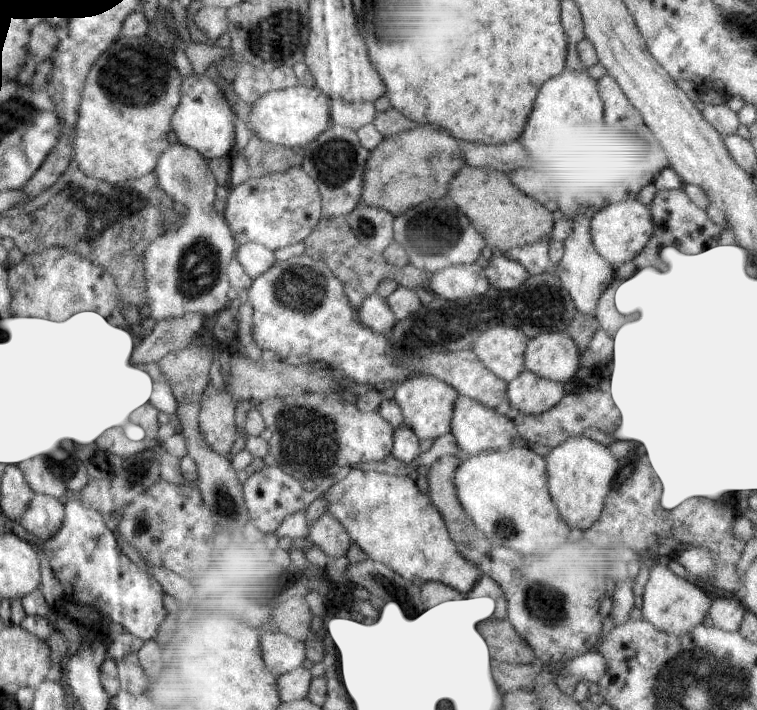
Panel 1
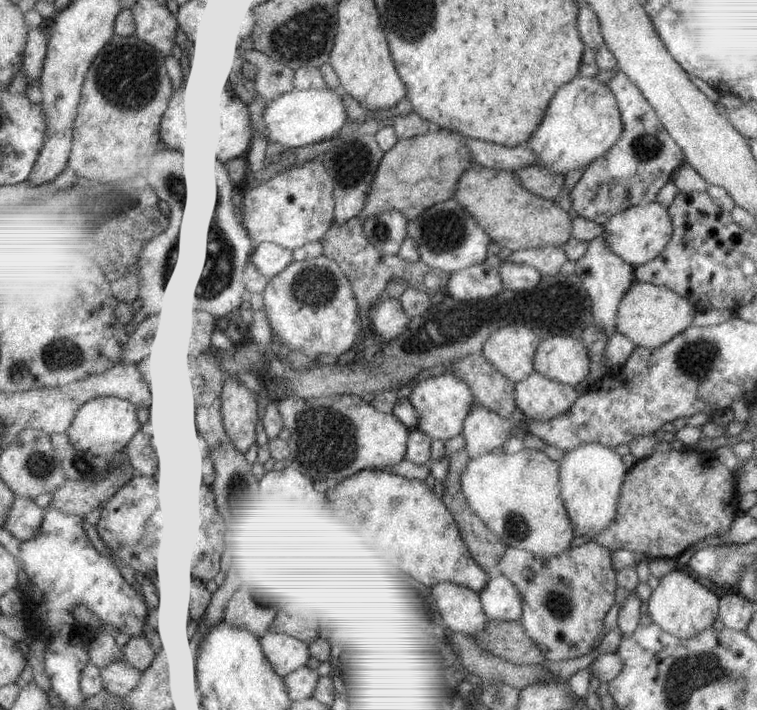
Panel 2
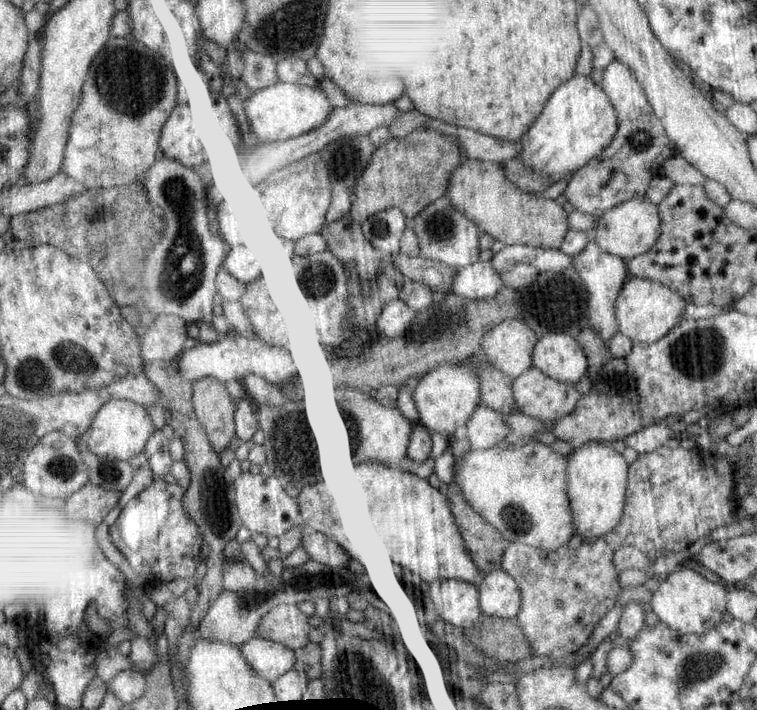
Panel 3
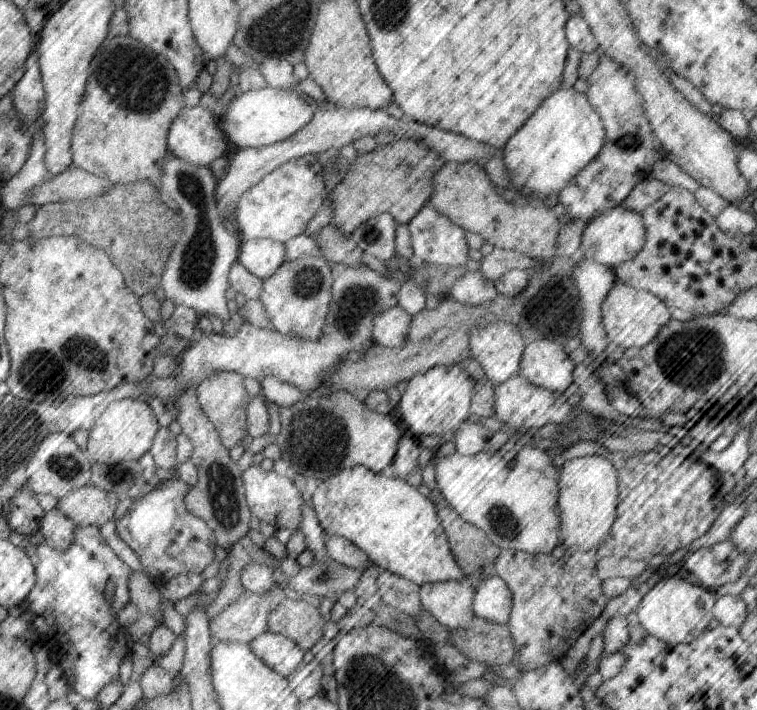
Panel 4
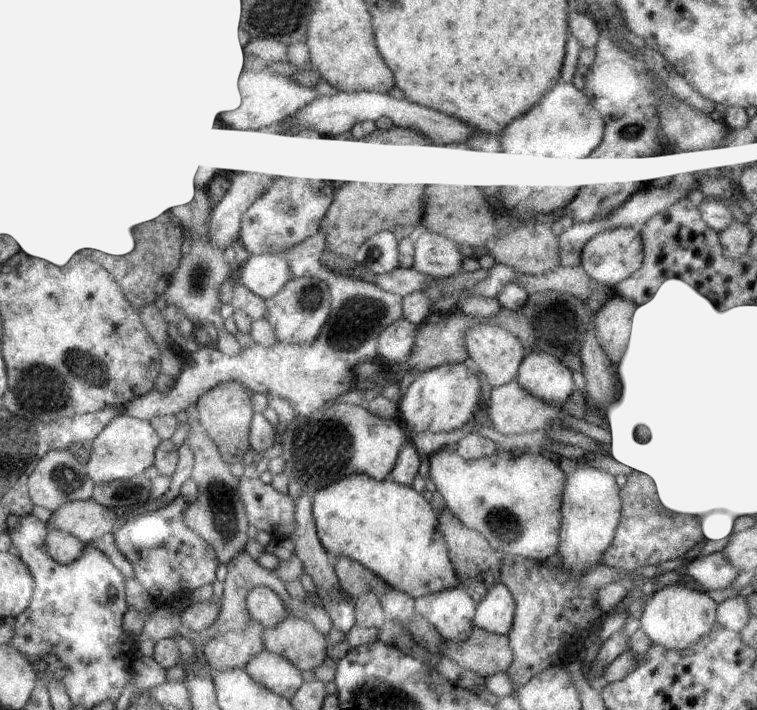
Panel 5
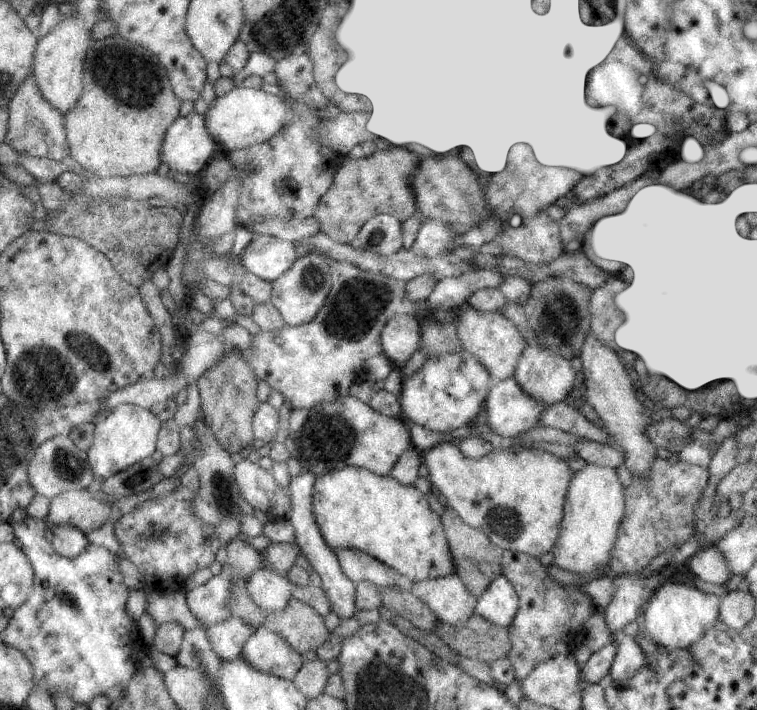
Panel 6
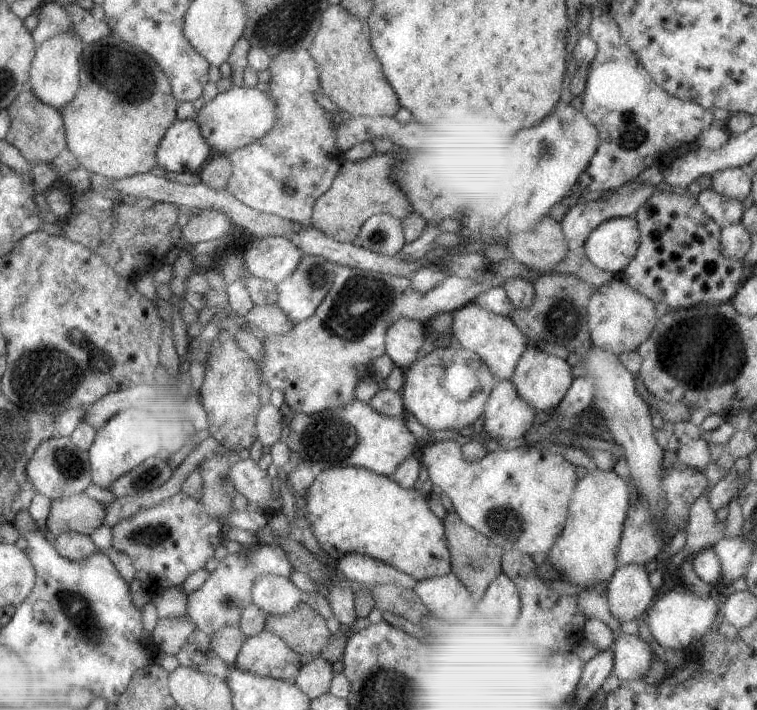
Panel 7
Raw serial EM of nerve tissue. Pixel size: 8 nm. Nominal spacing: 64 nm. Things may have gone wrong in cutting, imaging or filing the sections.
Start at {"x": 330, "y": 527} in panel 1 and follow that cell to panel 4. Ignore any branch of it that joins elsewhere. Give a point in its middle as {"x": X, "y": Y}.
{"x": 346, "y": 553}

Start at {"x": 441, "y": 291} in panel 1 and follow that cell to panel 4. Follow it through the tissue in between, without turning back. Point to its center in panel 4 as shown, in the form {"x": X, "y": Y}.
{"x": 472, "y": 289}

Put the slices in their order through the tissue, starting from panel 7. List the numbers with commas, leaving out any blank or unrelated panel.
7, 6, 5, 4, 3, 2, 1

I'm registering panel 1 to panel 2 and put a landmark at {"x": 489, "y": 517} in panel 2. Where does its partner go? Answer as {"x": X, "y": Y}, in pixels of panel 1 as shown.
{"x": 477, "y": 516}

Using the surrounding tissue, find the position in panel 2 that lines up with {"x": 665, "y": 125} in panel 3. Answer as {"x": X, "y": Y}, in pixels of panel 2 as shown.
{"x": 672, "y": 131}

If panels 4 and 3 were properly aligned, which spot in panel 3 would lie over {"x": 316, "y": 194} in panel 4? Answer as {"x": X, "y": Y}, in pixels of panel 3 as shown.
{"x": 327, "y": 189}

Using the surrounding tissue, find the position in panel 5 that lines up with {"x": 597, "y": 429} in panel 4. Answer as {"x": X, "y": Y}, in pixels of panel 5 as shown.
{"x": 597, "y": 439}

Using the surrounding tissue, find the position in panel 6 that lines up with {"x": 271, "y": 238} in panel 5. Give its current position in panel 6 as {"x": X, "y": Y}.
{"x": 271, "y": 218}

